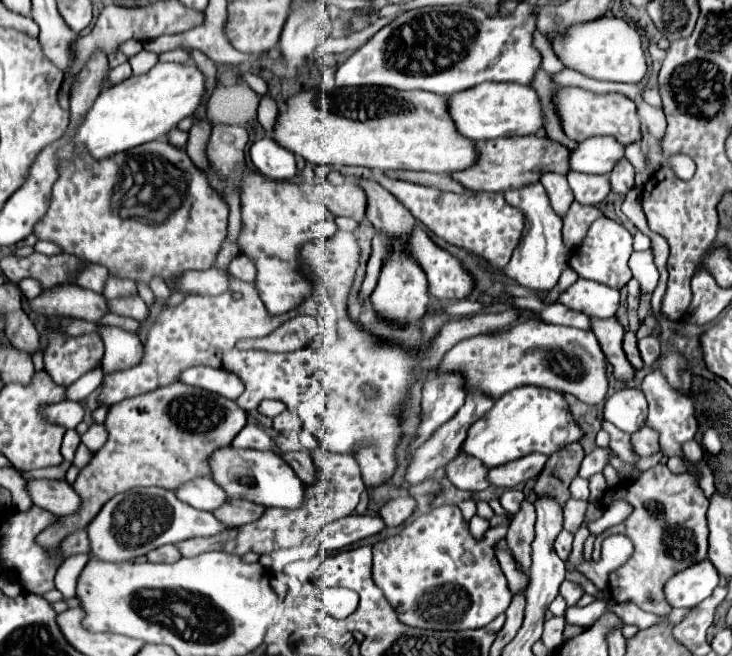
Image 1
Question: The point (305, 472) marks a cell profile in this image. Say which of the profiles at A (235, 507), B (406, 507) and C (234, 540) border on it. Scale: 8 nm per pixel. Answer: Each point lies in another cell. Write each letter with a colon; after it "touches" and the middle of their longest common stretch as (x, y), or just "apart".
A: apart
B: apart
C: touches (314, 467)

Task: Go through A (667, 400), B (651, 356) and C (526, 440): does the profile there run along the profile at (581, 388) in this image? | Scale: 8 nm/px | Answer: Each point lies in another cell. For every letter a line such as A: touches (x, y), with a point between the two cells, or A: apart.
A: apart
B: apart
C: touches (529, 384)

